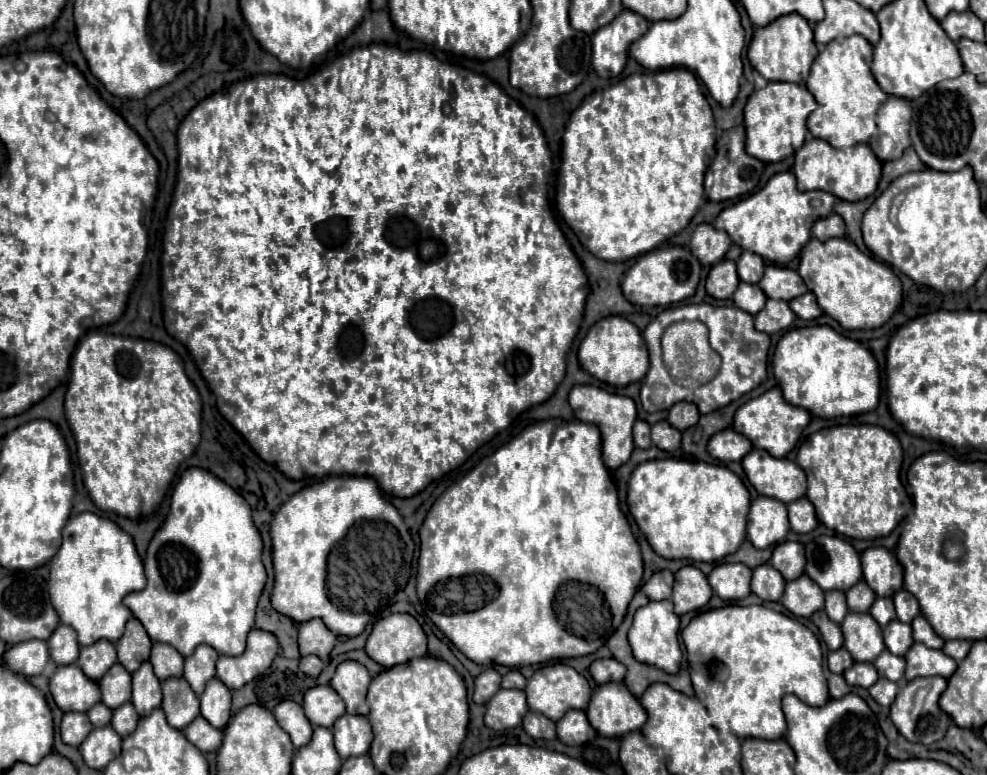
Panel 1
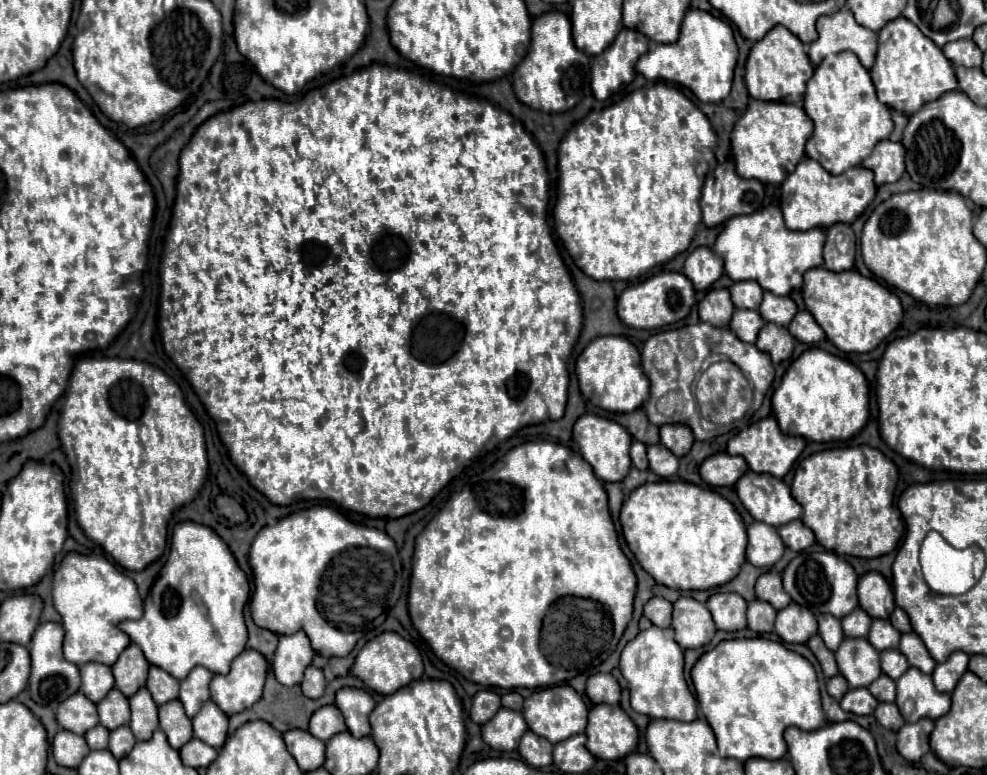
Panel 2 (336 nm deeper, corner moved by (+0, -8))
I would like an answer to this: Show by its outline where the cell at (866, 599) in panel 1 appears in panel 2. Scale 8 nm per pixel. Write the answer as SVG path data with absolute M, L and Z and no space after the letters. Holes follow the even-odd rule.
M856 607L856 611L852 611L842 619L842 629L846 637L866 637L870 625L872 625L872 617L860 607Z

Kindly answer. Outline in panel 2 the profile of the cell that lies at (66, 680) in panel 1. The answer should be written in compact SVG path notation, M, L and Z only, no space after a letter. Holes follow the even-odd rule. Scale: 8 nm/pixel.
M78 691L76 695L70 695L68 699L64 699L64 703L60 703L56 711L56 721L62 729L84 735L88 729L98 725L96 705L82 691Z

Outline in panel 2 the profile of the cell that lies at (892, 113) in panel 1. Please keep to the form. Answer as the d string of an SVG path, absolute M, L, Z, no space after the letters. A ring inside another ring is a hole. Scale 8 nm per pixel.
M884 139L884 141L876 143L870 157L866 157L862 161L862 165L874 173L876 185L894 183L906 171L904 147L902 147L902 143L894 143L890 139Z

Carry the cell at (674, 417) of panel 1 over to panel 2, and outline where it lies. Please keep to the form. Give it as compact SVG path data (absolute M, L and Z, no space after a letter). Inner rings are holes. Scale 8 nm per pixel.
M674 423L674 425L662 425L660 427L660 441L662 445L666 445L676 457L682 457L690 451L692 443L694 443L694 435L690 431L690 427L684 427L682 423Z

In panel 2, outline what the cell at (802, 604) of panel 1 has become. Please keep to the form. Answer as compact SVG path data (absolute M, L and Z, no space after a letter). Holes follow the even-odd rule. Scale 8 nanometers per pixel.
M790 603L778 611L774 631L788 643L806 643L818 631L818 623L812 611L800 607L798 603Z

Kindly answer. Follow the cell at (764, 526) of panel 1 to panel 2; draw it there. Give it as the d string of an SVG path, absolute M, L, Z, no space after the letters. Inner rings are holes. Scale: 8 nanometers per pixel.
M754 521L748 527L748 549L746 549L746 559L754 567L772 567L784 553L784 543L778 535L778 529Z

